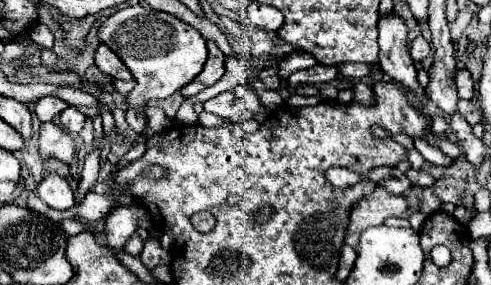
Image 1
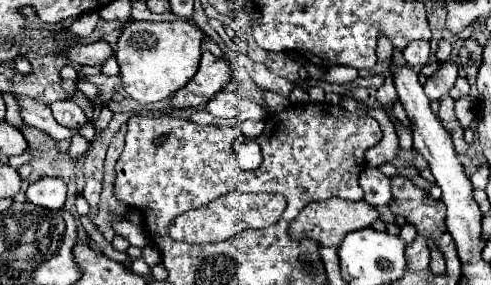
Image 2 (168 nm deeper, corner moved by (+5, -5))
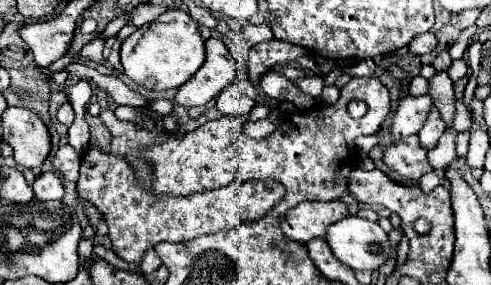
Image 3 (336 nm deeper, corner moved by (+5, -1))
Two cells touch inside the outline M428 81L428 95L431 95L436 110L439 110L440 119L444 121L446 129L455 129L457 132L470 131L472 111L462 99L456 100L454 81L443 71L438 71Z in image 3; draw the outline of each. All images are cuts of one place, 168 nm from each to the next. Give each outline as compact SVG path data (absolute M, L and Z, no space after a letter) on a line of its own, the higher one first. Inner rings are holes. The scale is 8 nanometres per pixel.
M438 71L428 81L428 95L431 95L436 110L439 110L440 119L444 121L446 129L453 129L453 118L456 115L454 81L443 71Z
M462 99L456 100L455 108L456 108L456 115L453 118L453 129L457 132L465 132L470 131L471 129L471 108L465 103L463 103Z

